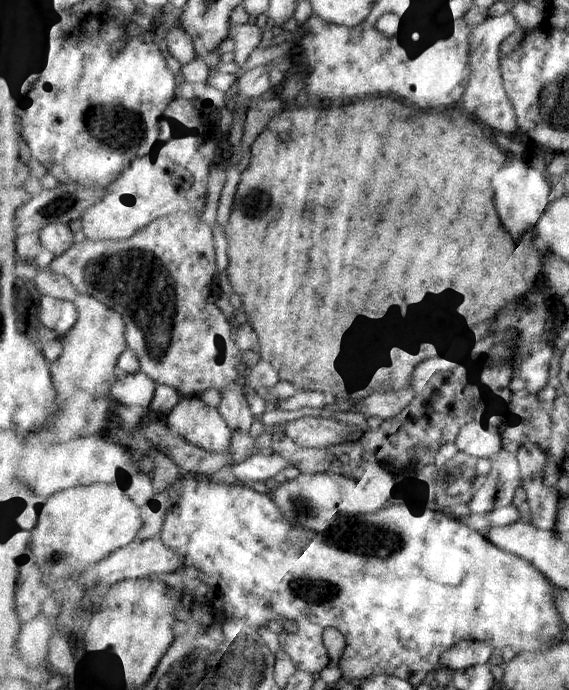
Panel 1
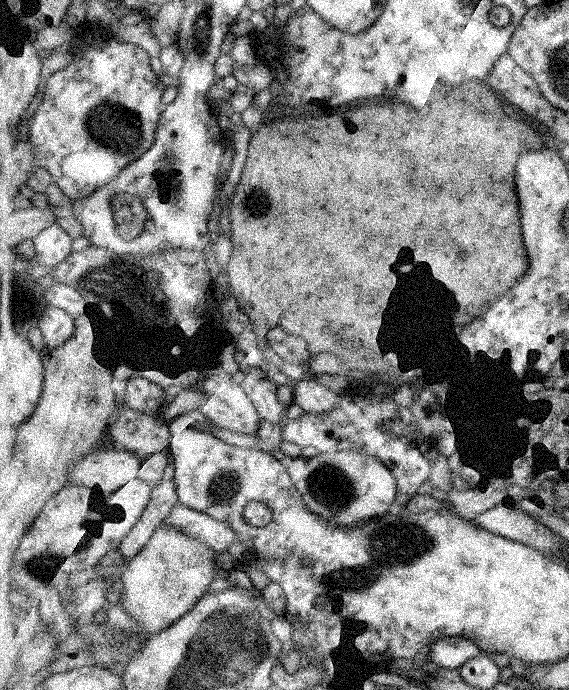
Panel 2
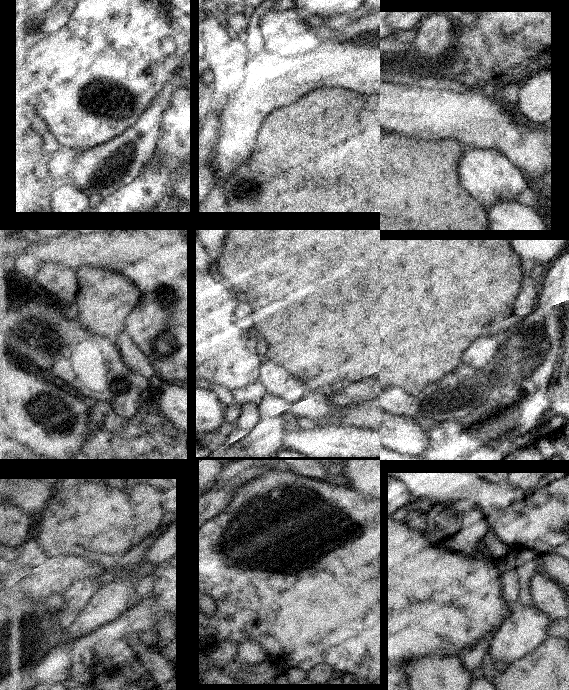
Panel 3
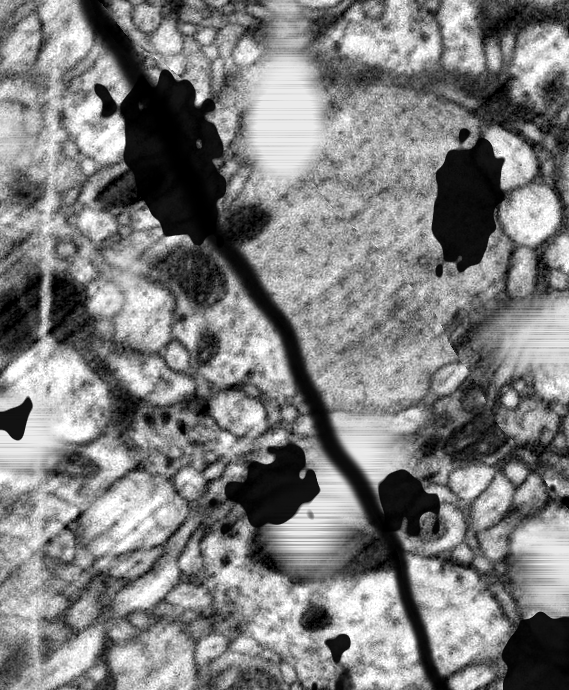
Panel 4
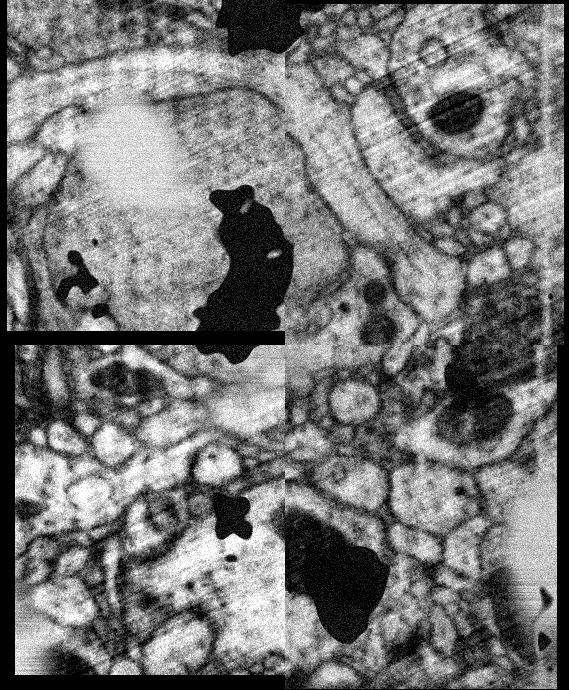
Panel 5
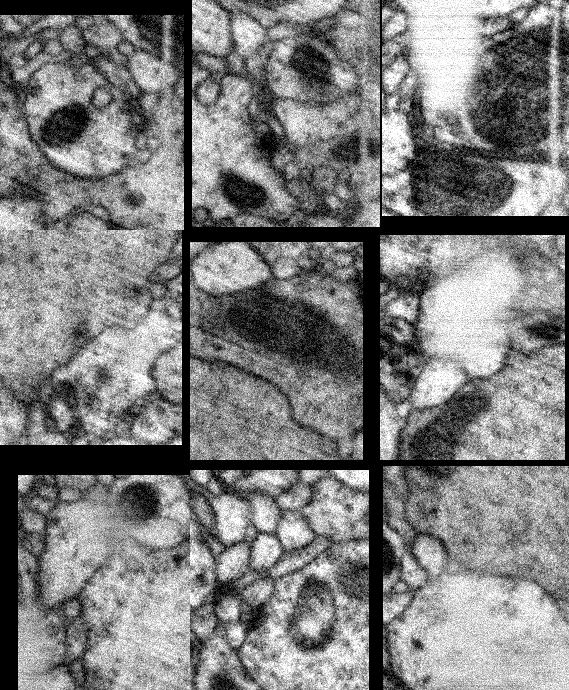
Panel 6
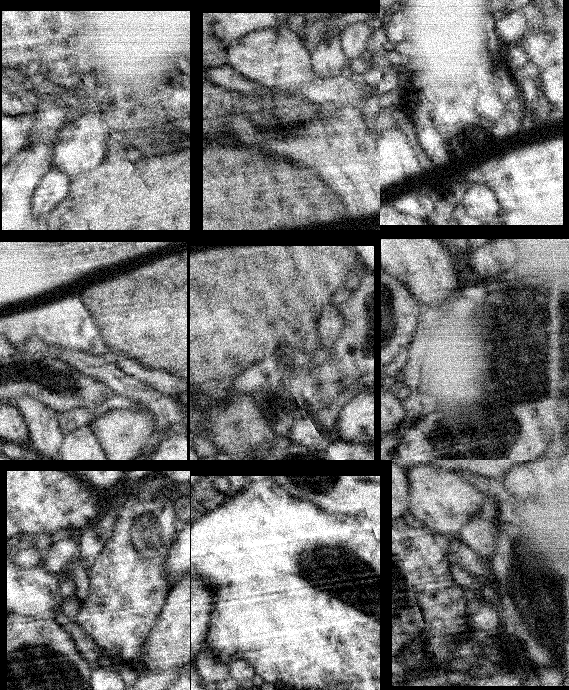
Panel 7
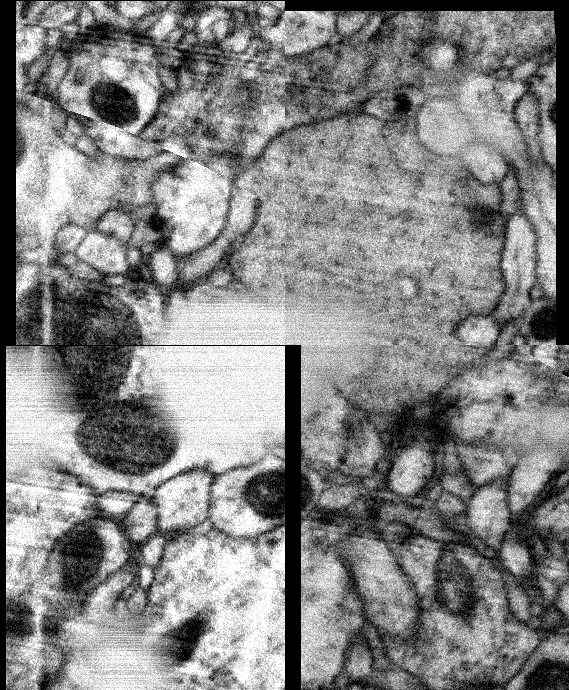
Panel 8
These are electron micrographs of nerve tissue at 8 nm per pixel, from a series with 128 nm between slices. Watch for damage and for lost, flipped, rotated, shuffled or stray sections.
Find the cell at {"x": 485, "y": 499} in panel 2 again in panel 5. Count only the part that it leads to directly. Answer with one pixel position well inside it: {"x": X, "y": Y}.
{"x": 63, "y": 438}

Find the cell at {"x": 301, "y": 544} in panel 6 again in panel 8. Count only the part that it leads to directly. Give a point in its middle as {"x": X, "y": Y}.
{"x": 490, "y": 518}

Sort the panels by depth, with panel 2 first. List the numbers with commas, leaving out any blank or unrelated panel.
2, 1, 4, 3, 5, 7, 8, 6

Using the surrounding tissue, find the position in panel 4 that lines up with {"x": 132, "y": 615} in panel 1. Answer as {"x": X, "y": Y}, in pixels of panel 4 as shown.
{"x": 167, "y": 612}

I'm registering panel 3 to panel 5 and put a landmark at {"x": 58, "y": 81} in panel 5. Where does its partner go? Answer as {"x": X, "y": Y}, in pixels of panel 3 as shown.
{"x": 485, "y": 114}

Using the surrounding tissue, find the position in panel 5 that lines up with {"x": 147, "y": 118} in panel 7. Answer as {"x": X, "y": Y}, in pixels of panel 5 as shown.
{"x": 137, "y": 62}

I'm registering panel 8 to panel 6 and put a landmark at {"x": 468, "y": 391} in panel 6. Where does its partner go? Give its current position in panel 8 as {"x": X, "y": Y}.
{"x": 446, "y": 161}

